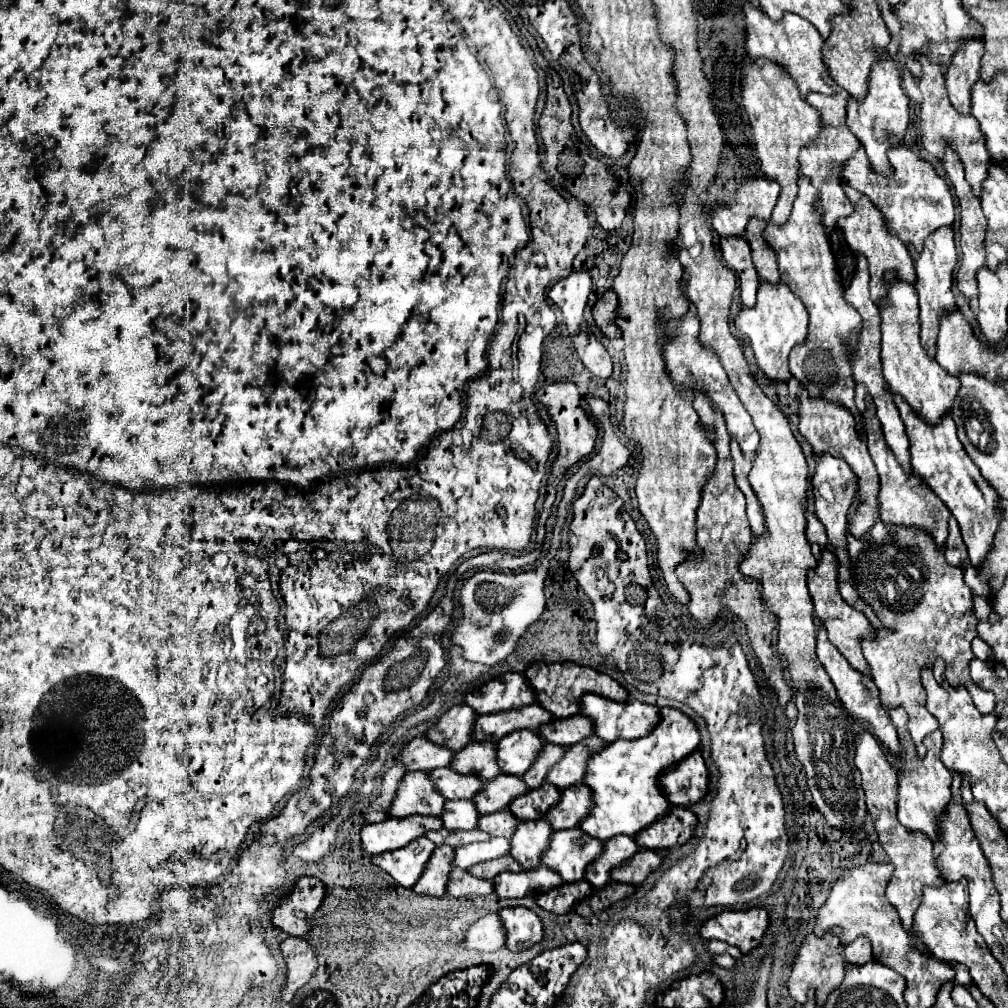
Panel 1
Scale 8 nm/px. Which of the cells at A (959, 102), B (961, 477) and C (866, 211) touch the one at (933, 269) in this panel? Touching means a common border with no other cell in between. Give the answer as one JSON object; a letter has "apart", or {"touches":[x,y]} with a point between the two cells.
{"A":"apart","B":"apart","C":{"touches":[913,264]}}

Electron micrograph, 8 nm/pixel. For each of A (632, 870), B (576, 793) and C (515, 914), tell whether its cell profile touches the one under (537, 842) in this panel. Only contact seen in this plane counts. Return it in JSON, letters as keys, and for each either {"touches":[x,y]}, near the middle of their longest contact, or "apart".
{"A":"apart","B":{"touches":[548,823]},"C":"apart"}

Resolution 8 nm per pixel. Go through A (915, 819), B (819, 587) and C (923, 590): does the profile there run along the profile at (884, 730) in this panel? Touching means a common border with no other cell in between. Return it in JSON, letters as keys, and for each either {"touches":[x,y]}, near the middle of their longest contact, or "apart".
{"A":{"touches":[896,732]},"B":{"touches":[840,651]},"C":{"touches":[878,690]}}

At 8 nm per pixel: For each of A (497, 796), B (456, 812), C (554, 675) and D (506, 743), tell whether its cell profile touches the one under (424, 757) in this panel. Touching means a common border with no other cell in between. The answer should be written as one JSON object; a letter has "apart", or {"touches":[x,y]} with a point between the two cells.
{"A":"apart","B":"apart","C":"apart","D":"apart"}

